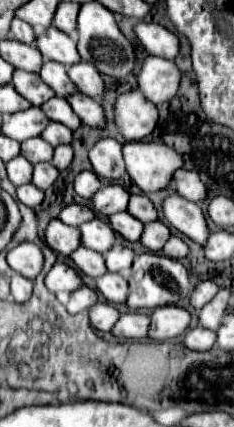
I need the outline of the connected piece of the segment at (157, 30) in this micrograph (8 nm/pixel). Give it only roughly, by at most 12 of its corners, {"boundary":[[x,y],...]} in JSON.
{"boundary":[[139,22],[135,34],[153,56],[173,60],[179,38],[161,24]]}

